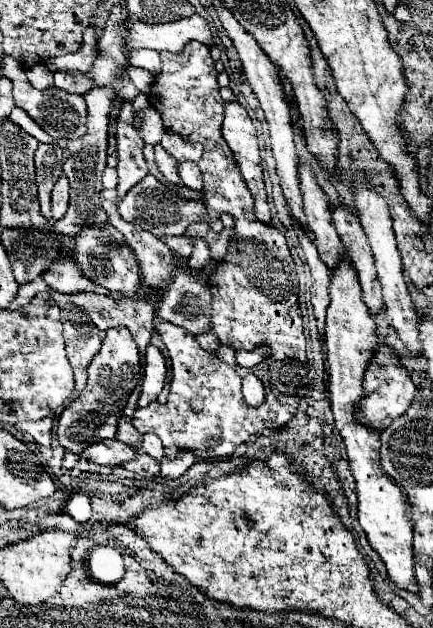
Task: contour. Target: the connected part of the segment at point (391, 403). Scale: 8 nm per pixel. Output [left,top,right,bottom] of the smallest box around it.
[357,345,417,431]

